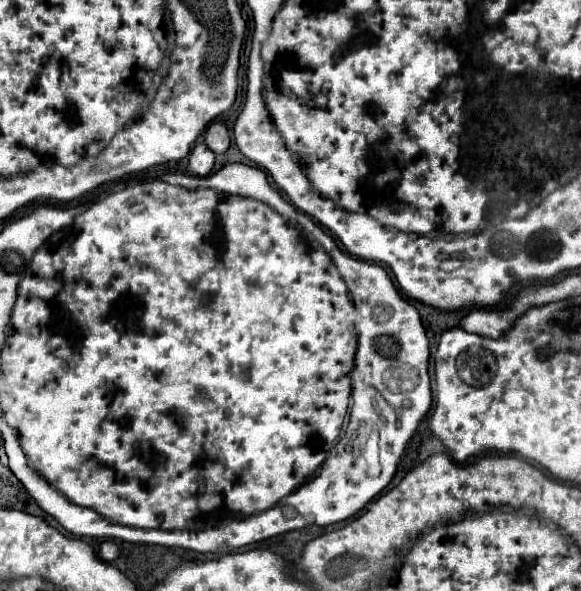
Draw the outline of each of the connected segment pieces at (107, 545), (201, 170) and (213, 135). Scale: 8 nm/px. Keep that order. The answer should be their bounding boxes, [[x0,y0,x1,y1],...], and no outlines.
[[99,540,121,562],[189,142,215,176],[205,122,229,154]]

